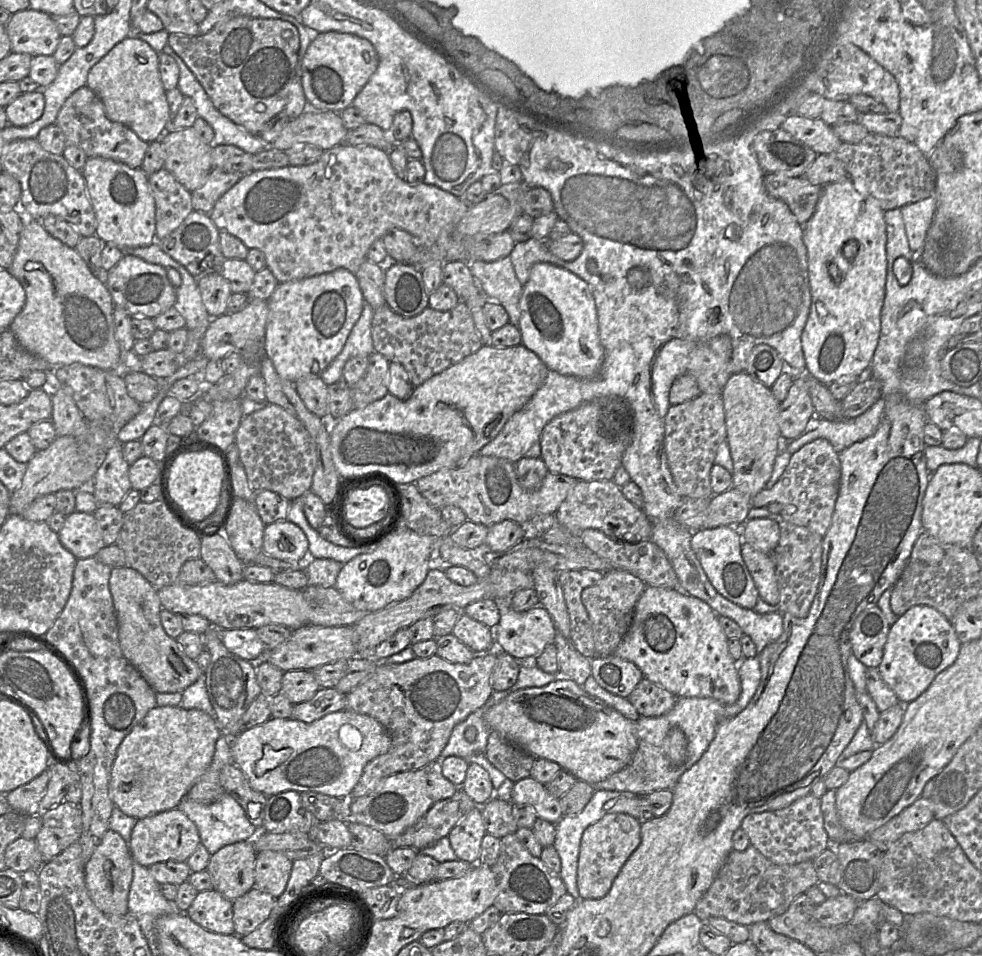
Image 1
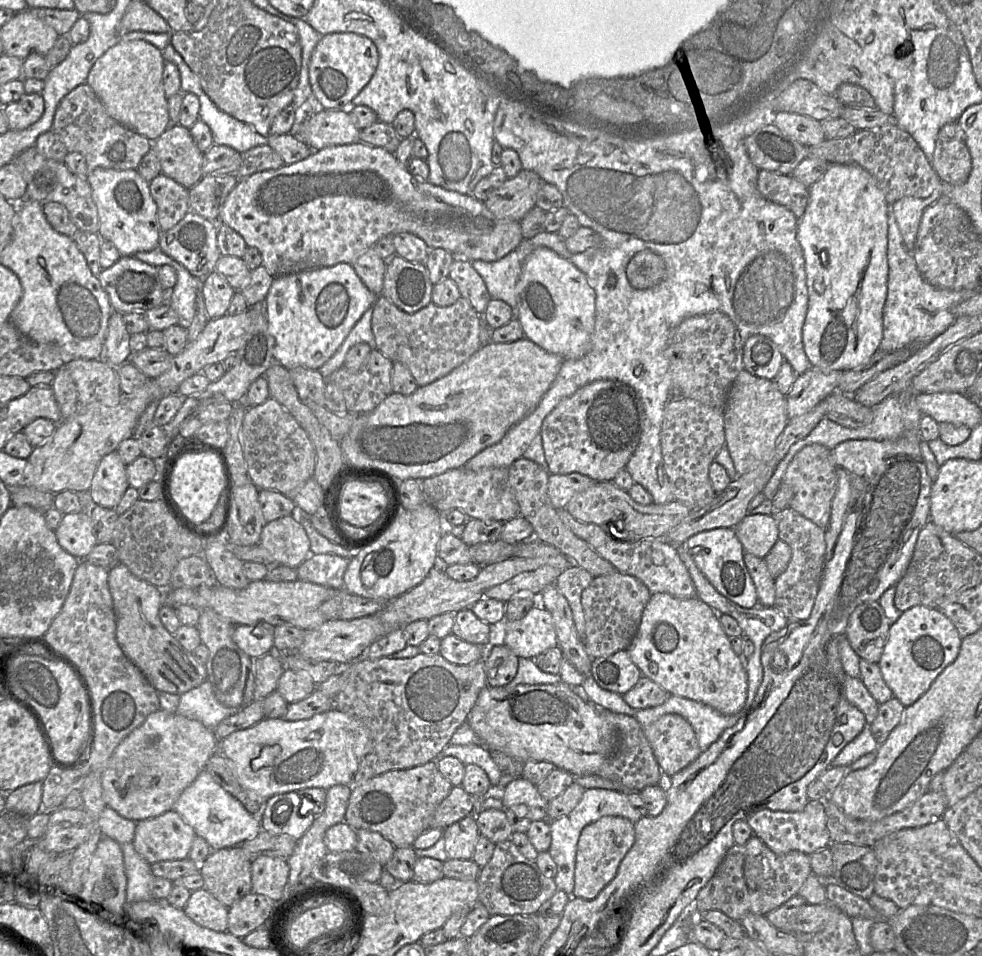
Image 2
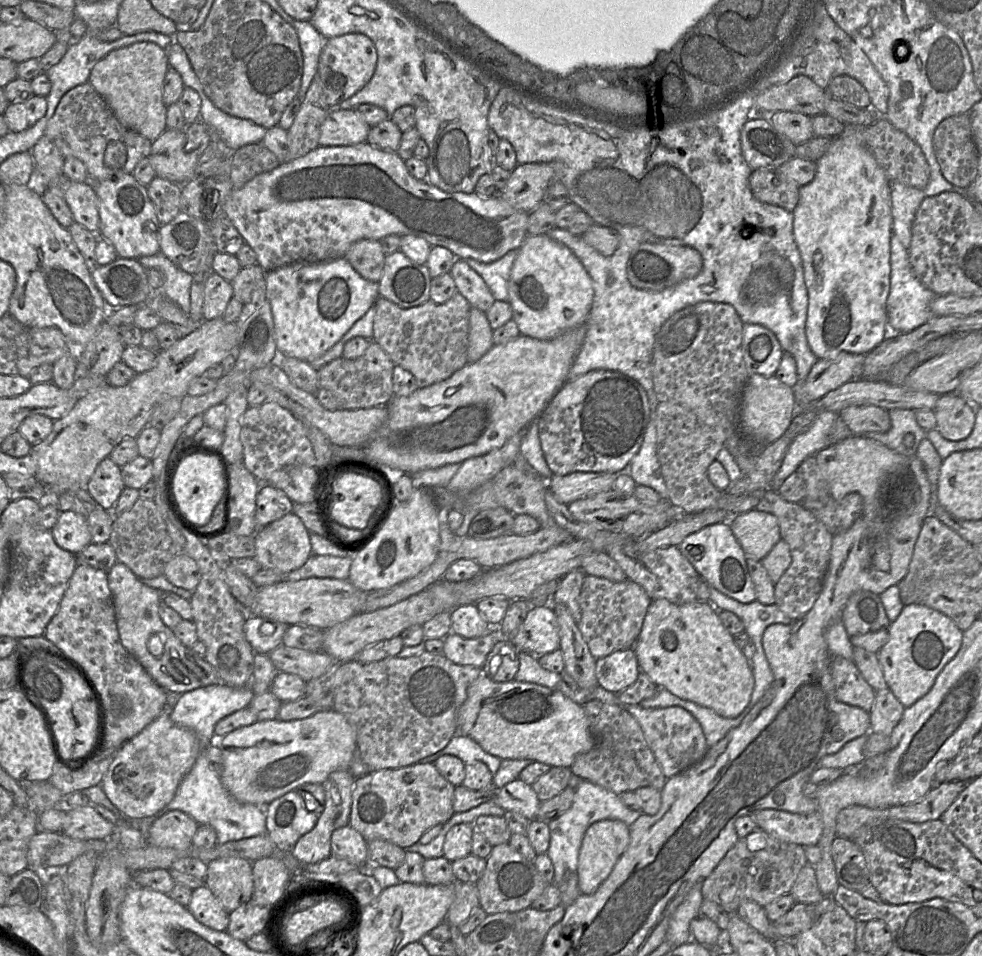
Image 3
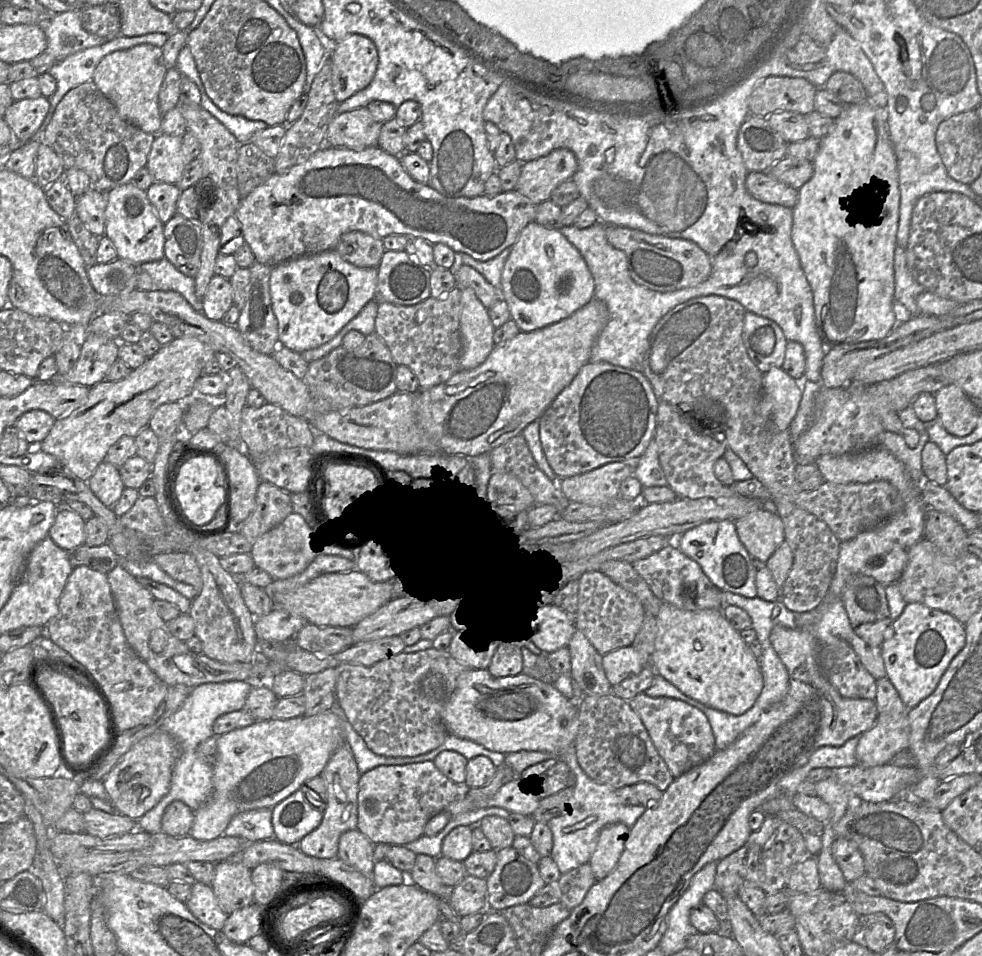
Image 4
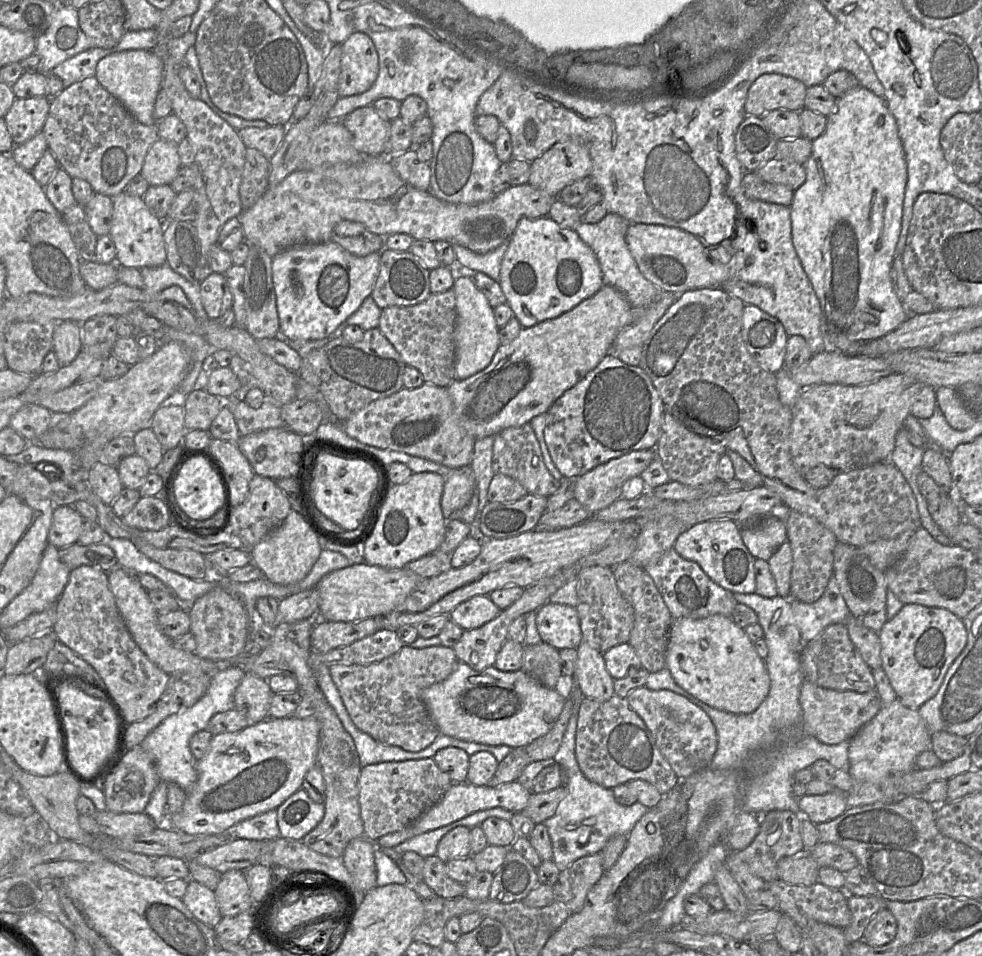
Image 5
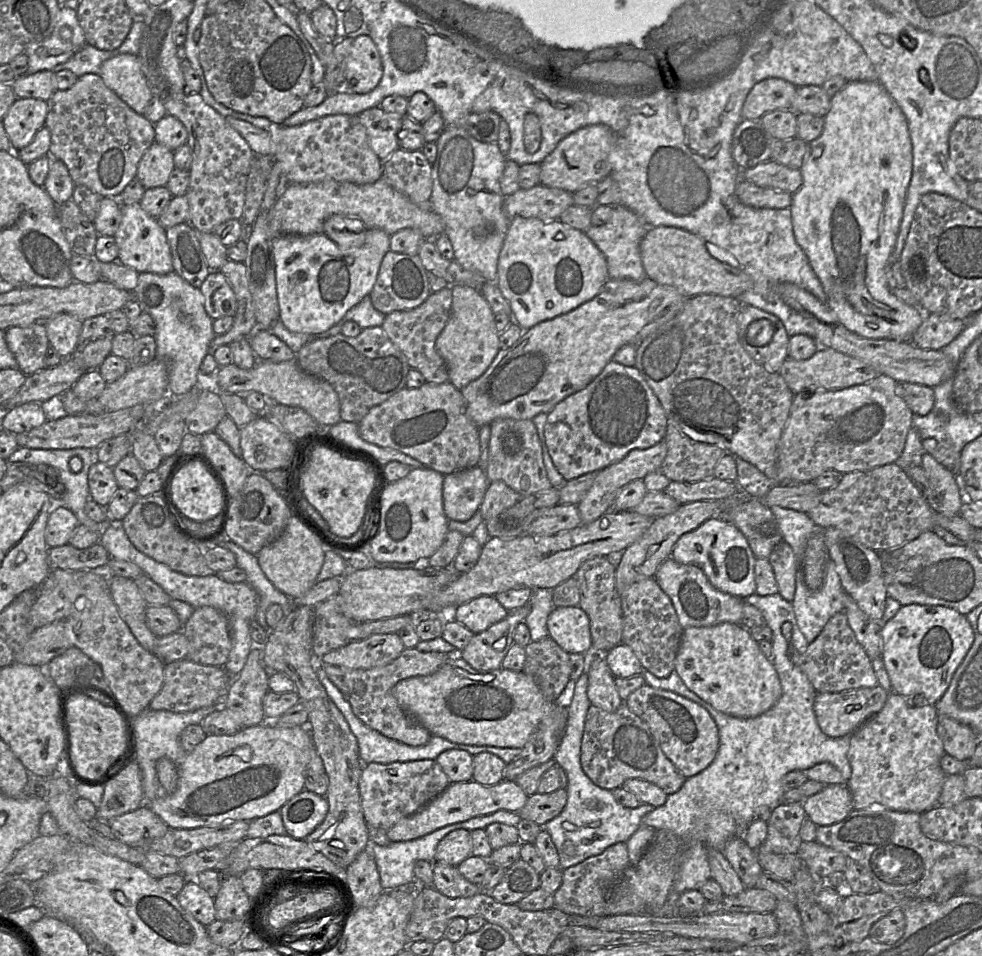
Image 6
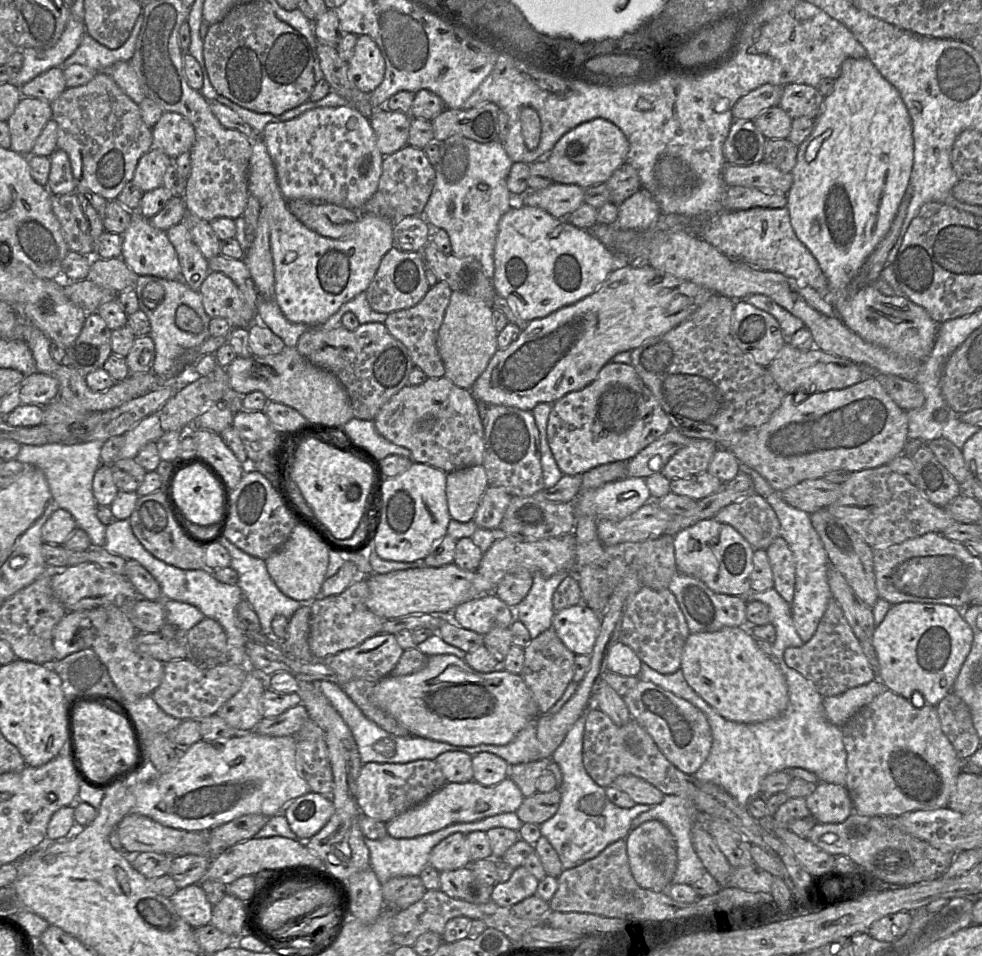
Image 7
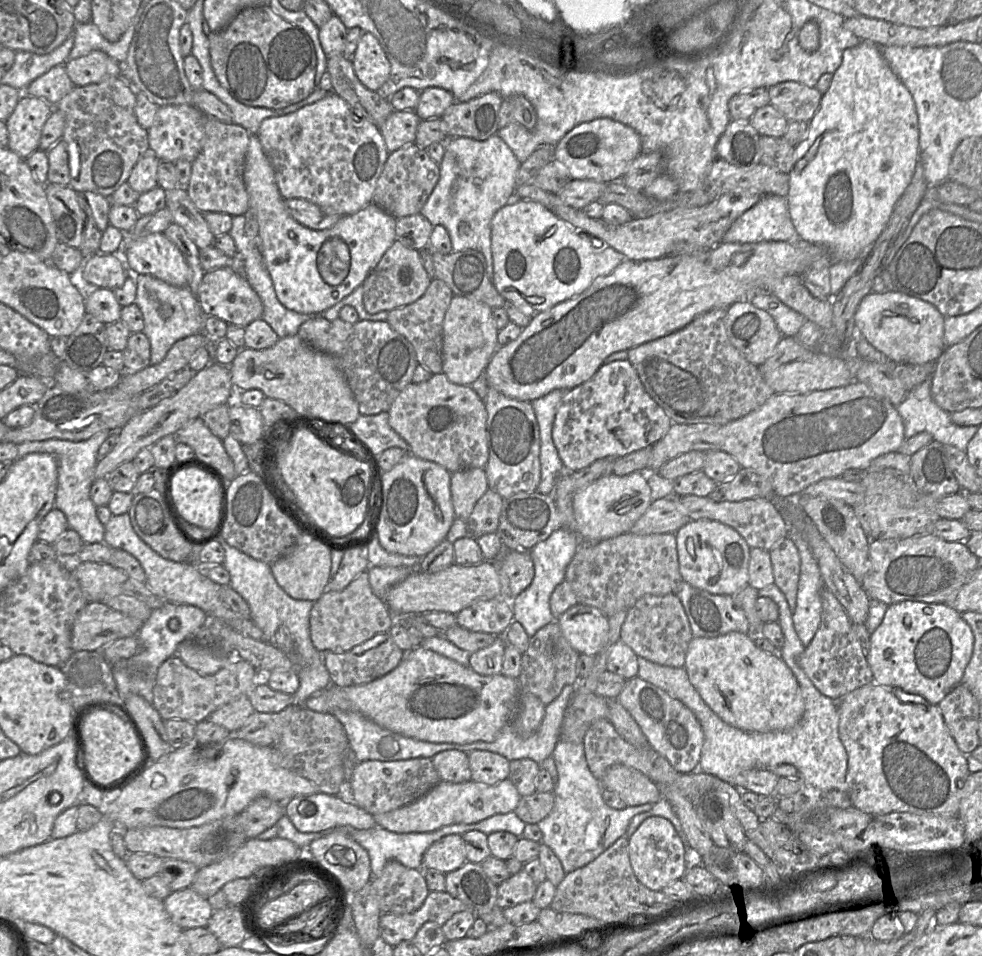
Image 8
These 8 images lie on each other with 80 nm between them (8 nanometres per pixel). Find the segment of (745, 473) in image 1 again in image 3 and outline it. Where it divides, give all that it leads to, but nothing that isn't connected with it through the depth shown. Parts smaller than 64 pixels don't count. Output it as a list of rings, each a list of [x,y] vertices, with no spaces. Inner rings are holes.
[[[751,375],[743,389],[739,422],[744,435],[759,446],[778,440],[797,414],[797,401],[792,387],[784,384],[776,375]]]

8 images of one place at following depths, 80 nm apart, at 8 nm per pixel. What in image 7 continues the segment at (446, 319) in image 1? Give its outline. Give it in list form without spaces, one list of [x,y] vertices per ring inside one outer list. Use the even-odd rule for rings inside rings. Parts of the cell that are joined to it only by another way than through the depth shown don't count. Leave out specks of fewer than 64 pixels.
[[[438,281],[429,288],[419,303],[411,308],[389,313],[384,322],[388,332],[407,348],[414,366],[420,368],[428,378],[440,378],[445,375],[436,341],[451,293],[452,290],[447,283]]]

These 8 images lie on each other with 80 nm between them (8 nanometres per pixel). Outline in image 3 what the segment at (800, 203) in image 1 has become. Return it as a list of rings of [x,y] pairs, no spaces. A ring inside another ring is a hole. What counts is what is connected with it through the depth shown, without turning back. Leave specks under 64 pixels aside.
[[[753,170],[749,187],[754,197],[767,204],[776,205],[793,212],[799,201],[799,188],[776,170]]]

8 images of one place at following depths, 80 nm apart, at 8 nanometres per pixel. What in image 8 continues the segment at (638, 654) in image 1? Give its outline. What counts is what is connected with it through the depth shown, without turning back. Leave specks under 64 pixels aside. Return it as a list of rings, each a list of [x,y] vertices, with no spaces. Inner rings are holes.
[[[752,632],[693,637],[685,655],[684,669],[702,700],[725,723],[738,729],[759,733],[787,730],[794,727],[804,713],[804,700],[792,670],[778,653],[766,653],[757,648]]]

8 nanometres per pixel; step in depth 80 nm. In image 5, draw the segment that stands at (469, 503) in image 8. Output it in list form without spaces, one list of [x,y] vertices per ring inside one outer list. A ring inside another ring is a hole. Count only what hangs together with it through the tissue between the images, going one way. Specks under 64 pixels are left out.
[[[461,468],[445,478],[441,499],[441,509],[445,520],[470,502],[474,489],[475,478],[471,468]]]

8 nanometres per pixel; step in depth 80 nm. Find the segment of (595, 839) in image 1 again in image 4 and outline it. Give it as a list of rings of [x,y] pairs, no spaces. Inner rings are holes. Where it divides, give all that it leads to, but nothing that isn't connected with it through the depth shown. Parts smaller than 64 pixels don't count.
[[[615,823],[600,831],[596,848],[588,862],[596,881],[604,879],[615,868],[624,851],[629,830],[626,825]]]

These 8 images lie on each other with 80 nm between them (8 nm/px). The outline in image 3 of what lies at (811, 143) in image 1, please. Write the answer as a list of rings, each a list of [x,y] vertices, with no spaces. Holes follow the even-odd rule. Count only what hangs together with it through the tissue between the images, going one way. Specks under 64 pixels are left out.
[[[781,111],[775,112],[769,121],[796,146],[814,137],[812,117],[807,115]]]

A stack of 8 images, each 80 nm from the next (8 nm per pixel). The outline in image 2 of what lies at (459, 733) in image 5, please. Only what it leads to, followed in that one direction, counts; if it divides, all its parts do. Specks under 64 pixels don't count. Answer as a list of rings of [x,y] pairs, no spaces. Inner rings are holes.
[[[563,682],[521,684],[513,688],[486,686],[479,693],[466,722],[489,751],[500,751],[525,763],[550,762],[574,777],[596,775],[601,765],[615,753],[618,747],[617,731],[603,718],[600,708],[584,700],[572,687]]]

